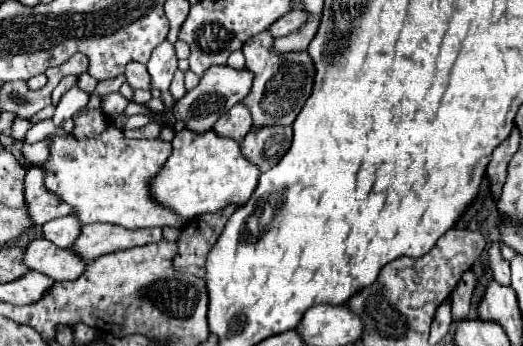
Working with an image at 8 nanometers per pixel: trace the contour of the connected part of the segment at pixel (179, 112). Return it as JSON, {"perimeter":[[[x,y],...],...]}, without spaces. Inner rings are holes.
{"perimeter":[[[231,66],[209,68],[209,72],[203,74],[199,86],[185,92],[185,96],[181,100],[177,100],[173,114],[177,120],[183,120],[189,130],[205,132],[205,130],[213,128],[213,124],[219,120],[219,116],[223,112],[227,112],[231,106],[235,106],[249,94],[251,84],[253,84],[253,72],[249,72],[247,68],[243,68],[243,70],[235,70]]]}

